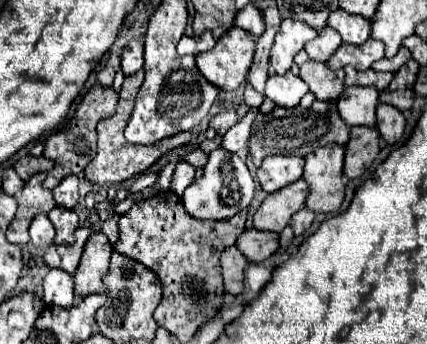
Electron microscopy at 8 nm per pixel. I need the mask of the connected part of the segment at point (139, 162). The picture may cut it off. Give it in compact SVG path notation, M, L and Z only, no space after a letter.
M138 70L132 76L126 76L124 84L122 84L122 90L120 90L120 100L118 100L118 108L116 108L114 116L110 116L108 120L98 122L98 152L96 152L94 160L84 170L84 176L86 176L88 182L92 182L92 184L116 184L116 182L128 180L134 174L142 174L144 170L148 170L166 152L170 152L174 148L180 148L180 146L188 146L192 142L190 132L182 132L182 134L164 138L162 142L156 142L156 144L150 144L150 146L134 146L134 144L128 144L124 140L126 120L130 118L130 112L134 108L134 100L136 100L136 94L138 94L140 86L142 86L142 80L144 80L144 70Z

